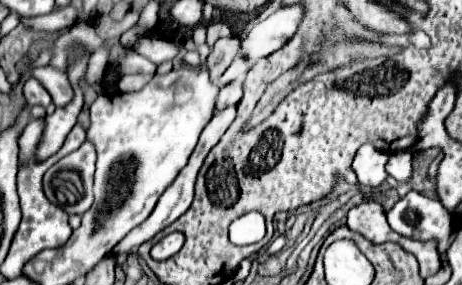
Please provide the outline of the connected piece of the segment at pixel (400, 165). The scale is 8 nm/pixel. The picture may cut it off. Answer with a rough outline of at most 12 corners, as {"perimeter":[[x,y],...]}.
{"perimeter":[[413,153],[390,154],[388,174],[408,184],[412,178]]}

